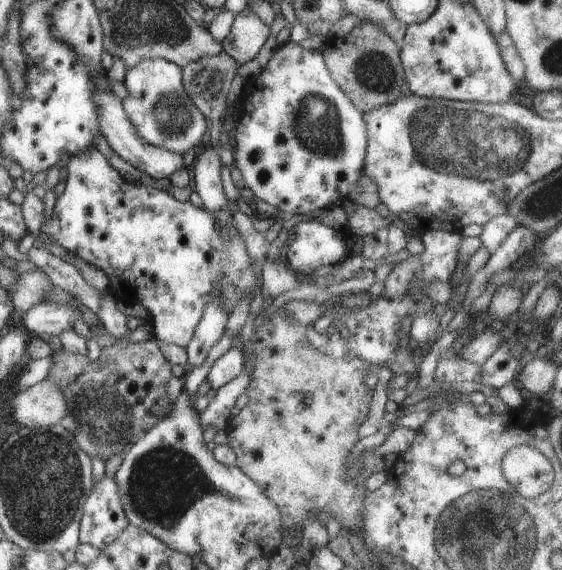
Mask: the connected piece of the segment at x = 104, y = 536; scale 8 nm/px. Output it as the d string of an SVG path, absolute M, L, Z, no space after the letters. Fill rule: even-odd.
M104 473L99 481L91 483L91 491L83 503L78 544L101 550L107 547L107 543L112 543L127 525L119 485Z

